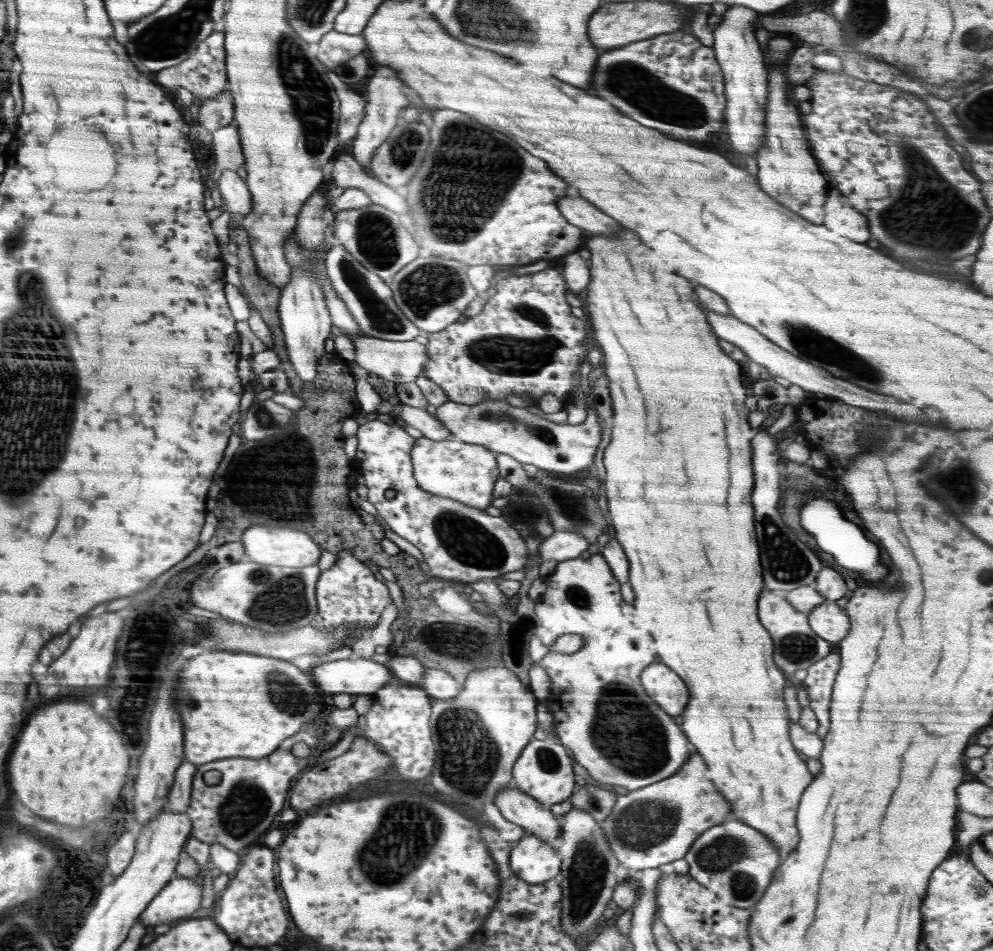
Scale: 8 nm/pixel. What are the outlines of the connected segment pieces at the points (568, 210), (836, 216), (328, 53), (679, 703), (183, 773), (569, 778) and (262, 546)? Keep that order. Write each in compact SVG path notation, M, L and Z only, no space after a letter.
M566 196L564 200L558 200L558 208L570 224L590 230L592 234L616 234L622 228L616 220L598 210L594 204L588 204L584 198Z
M836 188L828 194L824 210L826 210L824 226L828 226L830 230L836 230L842 236L856 240L856 242L866 242L870 238L868 222L864 214L852 208L850 200L846 200L846 196L836 192Z
M332 29L316 45L317 59L330 71L348 59L366 51L366 41L361 34L342 34Z
M664 663L649 664L640 680L646 694L670 716L680 716L688 704L684 681Z
M184 759L176 769L174 784L167 796L166 804L172 812L185 813L189 808L194 773L198 767L199 765Z
M532 738L514 763L509 787L525 792L548 807L558 804L571 798L577 787L577 777L572 771L572 764L573 758L562 744L556 744L552 738L546 740Z
M250 526L242 534L242 544L246 557L256 564L294 568L318 563L322 549L309 534L306 534L306 531L290 530L290 528L266 528L266 526Z

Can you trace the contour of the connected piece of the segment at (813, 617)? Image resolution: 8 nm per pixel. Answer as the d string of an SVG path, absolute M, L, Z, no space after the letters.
M825 599L807 615L811 630L824 641L840 643L850 631L850 618L844 607Z

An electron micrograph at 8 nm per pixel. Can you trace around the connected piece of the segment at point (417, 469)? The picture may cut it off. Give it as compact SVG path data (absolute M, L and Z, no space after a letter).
M452 434L446 440L438 442L422 436L416 439L411 450L413 477L417 485L430 494L454 499L480 510L485 510L491 504L502 509L510 497L493 498L494 483L499 477L496 457L497 453L493 450L462 442Z

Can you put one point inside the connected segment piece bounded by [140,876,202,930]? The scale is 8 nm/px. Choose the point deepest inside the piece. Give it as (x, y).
(180, 897)

